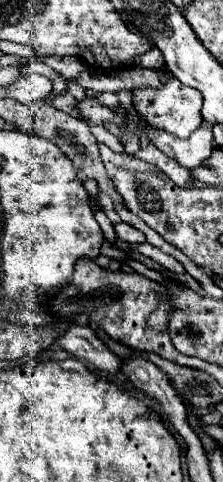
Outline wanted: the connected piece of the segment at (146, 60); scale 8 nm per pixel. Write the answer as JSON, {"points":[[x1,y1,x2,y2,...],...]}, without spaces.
{"points":[[149,50,143,56,139,56,135,60,135,64,143,66,143,68,165,68,165,58,159,50]]}

